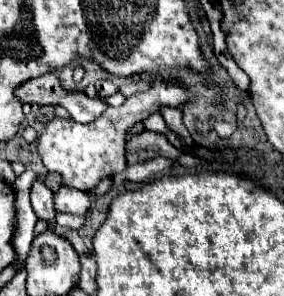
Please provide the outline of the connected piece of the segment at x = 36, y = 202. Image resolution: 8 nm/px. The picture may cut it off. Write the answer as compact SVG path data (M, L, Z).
M33 180L31 186L31 206L37 214L37 218L55 222L55 208L53 208L53 192L47 190L47 186L41 180Z

